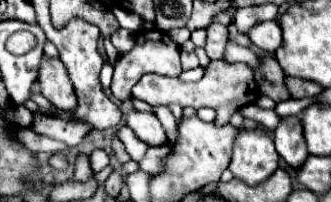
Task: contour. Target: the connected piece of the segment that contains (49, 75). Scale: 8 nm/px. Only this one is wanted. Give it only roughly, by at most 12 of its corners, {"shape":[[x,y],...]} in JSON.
{"shape":[[59,59],[39,69],[41,93],[59,109],[75,111],[77,97]]}

